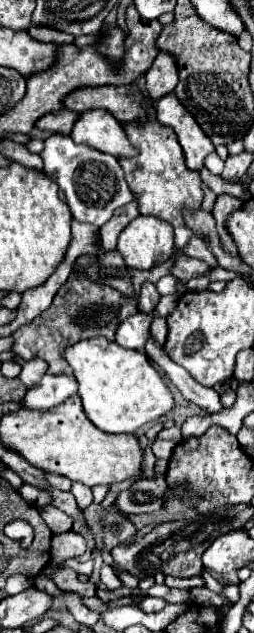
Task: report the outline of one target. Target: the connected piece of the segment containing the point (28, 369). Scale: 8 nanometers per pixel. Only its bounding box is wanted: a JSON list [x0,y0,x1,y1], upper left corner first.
[19,359,47,389]

